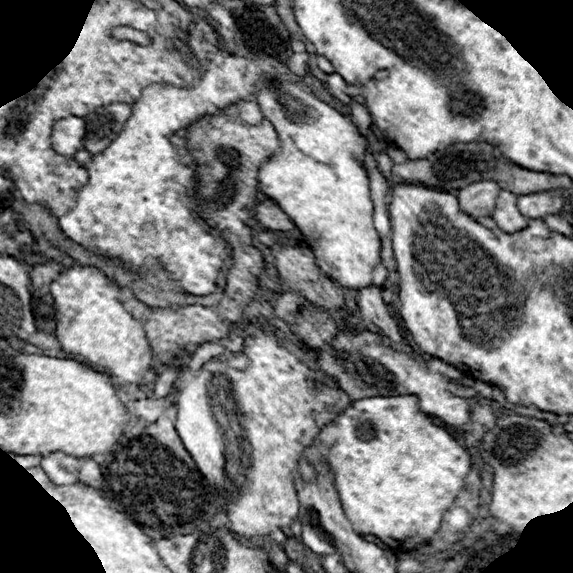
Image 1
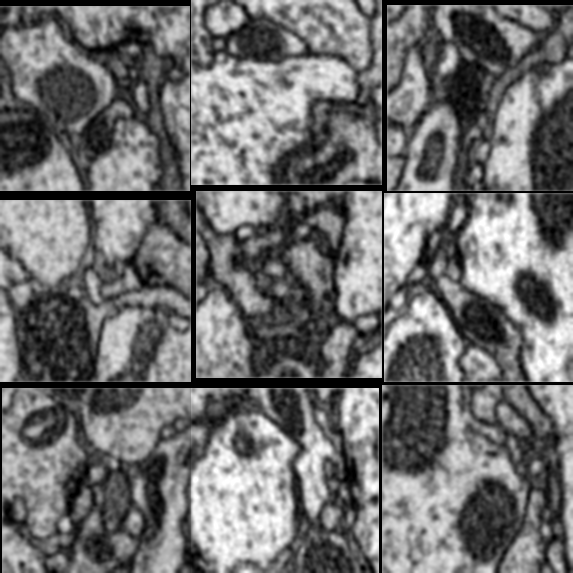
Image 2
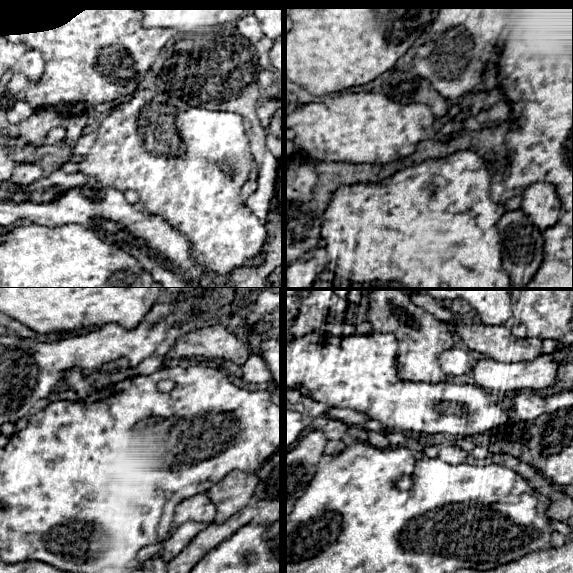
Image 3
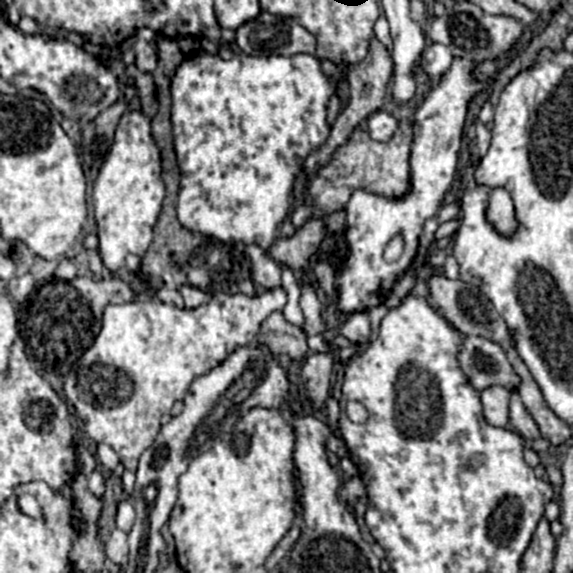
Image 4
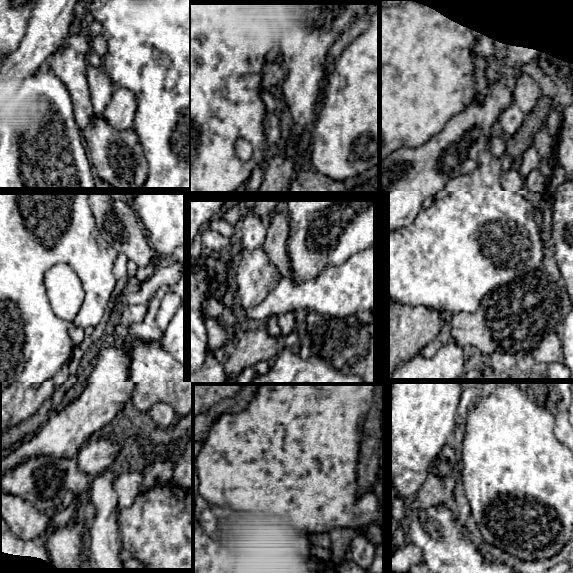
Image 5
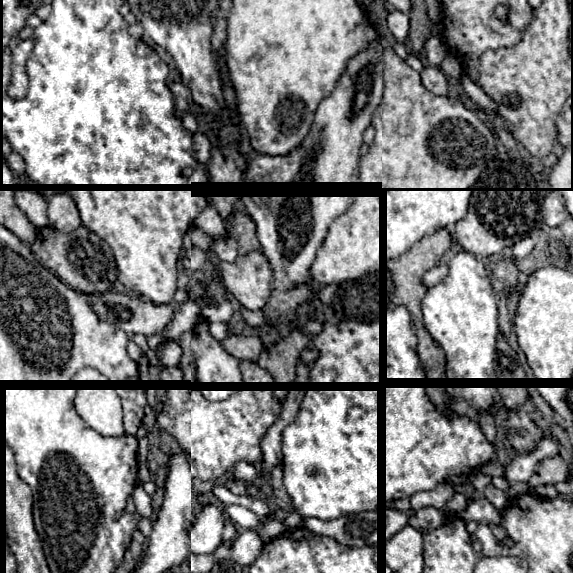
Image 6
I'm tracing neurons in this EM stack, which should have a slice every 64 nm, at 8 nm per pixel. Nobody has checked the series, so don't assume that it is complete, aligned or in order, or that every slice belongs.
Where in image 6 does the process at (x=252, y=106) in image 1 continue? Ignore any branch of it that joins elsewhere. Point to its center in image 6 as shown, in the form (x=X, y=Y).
(x=242, y=470)

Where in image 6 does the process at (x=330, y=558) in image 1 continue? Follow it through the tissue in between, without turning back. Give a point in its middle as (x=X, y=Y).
(x=398, y=24)

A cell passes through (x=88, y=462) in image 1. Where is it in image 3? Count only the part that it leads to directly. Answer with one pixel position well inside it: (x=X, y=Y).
(x=249, y=27)

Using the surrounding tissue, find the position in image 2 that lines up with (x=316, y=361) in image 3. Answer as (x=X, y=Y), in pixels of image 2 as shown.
(x=368, y=268)

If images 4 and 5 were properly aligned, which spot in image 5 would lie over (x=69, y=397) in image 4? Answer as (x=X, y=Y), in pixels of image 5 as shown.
(x=537, y=241)

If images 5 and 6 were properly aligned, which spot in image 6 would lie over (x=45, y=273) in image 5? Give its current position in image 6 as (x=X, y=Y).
(x=75, y=401)

